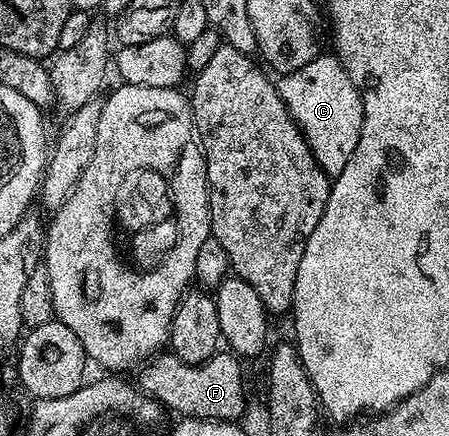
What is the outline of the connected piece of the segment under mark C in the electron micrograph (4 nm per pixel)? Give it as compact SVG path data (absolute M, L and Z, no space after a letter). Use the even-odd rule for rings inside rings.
M319 54L302 68L281 75L275 83L316 162L329 176L340 174L357 147L364 115L361 94L345 72L340 59L334 54Z

